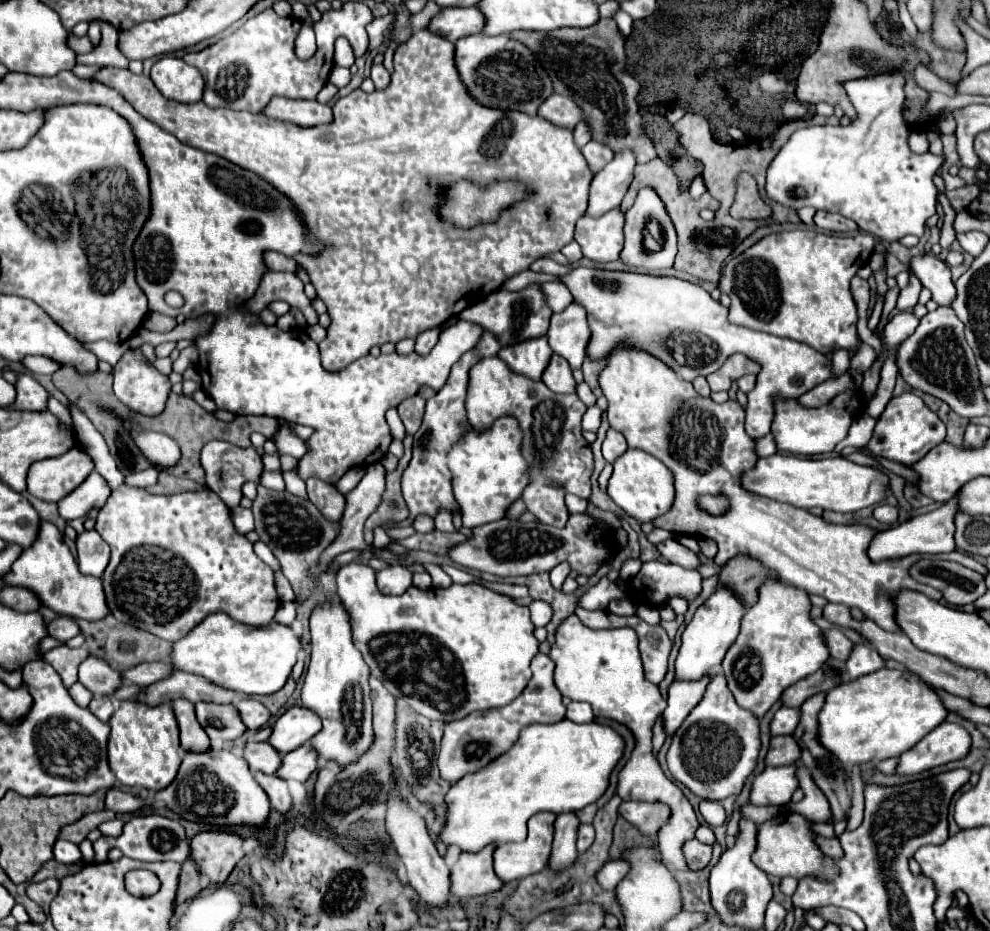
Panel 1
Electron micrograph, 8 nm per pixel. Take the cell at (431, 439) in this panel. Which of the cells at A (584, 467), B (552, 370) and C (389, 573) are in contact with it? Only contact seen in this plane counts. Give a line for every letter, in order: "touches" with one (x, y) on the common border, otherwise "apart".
A: touches (467, 385)
B: apart
C: apart

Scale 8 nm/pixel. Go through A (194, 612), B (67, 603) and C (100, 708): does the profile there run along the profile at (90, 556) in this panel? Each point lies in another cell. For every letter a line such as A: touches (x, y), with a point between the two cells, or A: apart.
A: touches (109, 549)
B: touches (81, 570)
C: apart

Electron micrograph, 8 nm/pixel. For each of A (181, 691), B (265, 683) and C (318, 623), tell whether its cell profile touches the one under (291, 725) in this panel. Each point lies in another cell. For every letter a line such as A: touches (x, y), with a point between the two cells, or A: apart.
A: apart
B: apart
C: touches (317, 715)

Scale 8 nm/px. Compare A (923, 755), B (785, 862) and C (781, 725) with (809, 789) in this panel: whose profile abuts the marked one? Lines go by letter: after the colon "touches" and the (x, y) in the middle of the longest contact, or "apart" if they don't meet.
A: apart
B: touches (798, 813)
C: apart

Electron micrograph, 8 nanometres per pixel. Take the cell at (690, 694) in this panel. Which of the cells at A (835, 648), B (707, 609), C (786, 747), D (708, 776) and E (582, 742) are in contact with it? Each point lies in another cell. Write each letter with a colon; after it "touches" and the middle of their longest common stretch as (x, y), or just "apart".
A: apart
B: touches (694, 679)
C: apart
D: touches (693, 708)
E: apart

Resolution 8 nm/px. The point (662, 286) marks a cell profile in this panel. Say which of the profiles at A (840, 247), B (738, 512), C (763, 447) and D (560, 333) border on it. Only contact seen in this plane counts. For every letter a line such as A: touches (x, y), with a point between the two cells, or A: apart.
A: touches (775, 335)
B: touches (655, 357)
C: touches (762, 437)
D: touches (587, 323)

